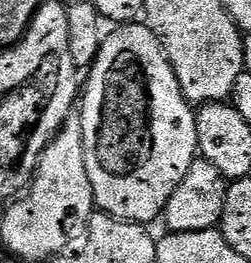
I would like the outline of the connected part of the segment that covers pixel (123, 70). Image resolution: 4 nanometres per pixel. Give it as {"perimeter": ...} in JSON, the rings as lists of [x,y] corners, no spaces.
{"perimeter":[[[132,21],[116,26],[114,30],[108,39],[106,36],[100,42],[97,57],[86,72],[87,79],[85,75],[81,87],[85,173],[89,173],[95,206],[100,212],[113,219],[151,225],[158,215],[160,218],[166,212],[167,202],[195,164],[199,151],[196,112],[183,96],[175,70],[163,51],[163,44],[150,27]]]}

